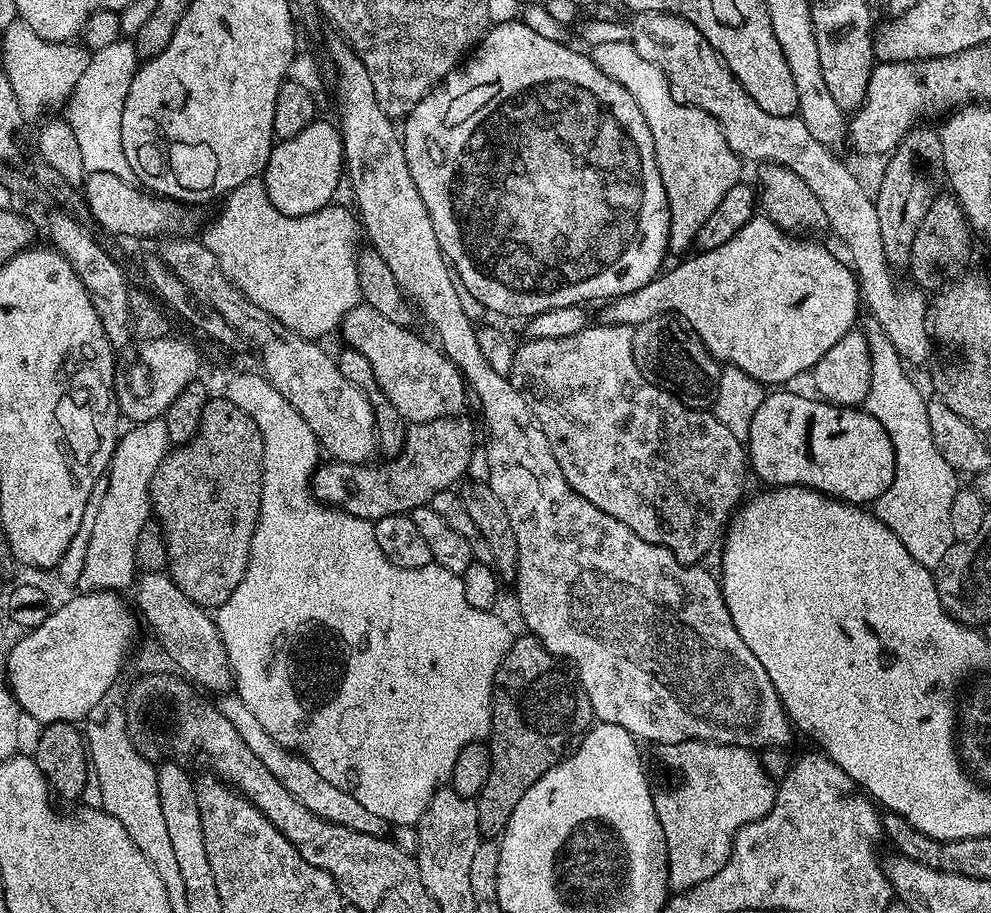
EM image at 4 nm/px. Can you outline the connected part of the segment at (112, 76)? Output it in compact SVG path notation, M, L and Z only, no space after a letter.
M121 38L89 55L85 73L66 102L66 118L77 135L82 156L126 156L122 150L122 109L137 67L138 53L131 39Z

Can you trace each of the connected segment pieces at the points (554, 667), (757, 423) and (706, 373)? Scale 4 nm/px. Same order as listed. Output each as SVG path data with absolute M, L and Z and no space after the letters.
M517 635L513 639L492 683L492 769L490 778L486 778L486 786L482 786L480 795L475 797L478 826L480 835L484 838L499 838L504 835L504 828L510 822L510 814L514 814L514 806L518 806L522 794L526 794L526 790L530 790L530 786L534 786L534 782L538 782L538 778L546 774L546 770L550 770L559 760L564 759L578 734L587 732L594 720L590 698L586 698L586 690L582 690L575 675L569 674L569 665L551 656L536 636L523 635Z
M788 390L769 391L758 410L754 410L746 441L751 475L757 476L764 486L802 486L823 492L834 500L845 500L848 504L871 505L884 493L886 486L894 482L896 469L894 446L882 422L878 422L871 411L863 412L865 409L860 406L830 404L811 395L799 396L796 392L784 391Z
M671 314L649 315L647 319L641 319L632 333L634 362L638 362L638 370L642 370L642 378L646 378L646 382L666 390L671 396L677 396L681 402L689 404L692 408L707 409L716 398L722 371L721 361L710 355L703 342L696 337L695 332L683 320Z

